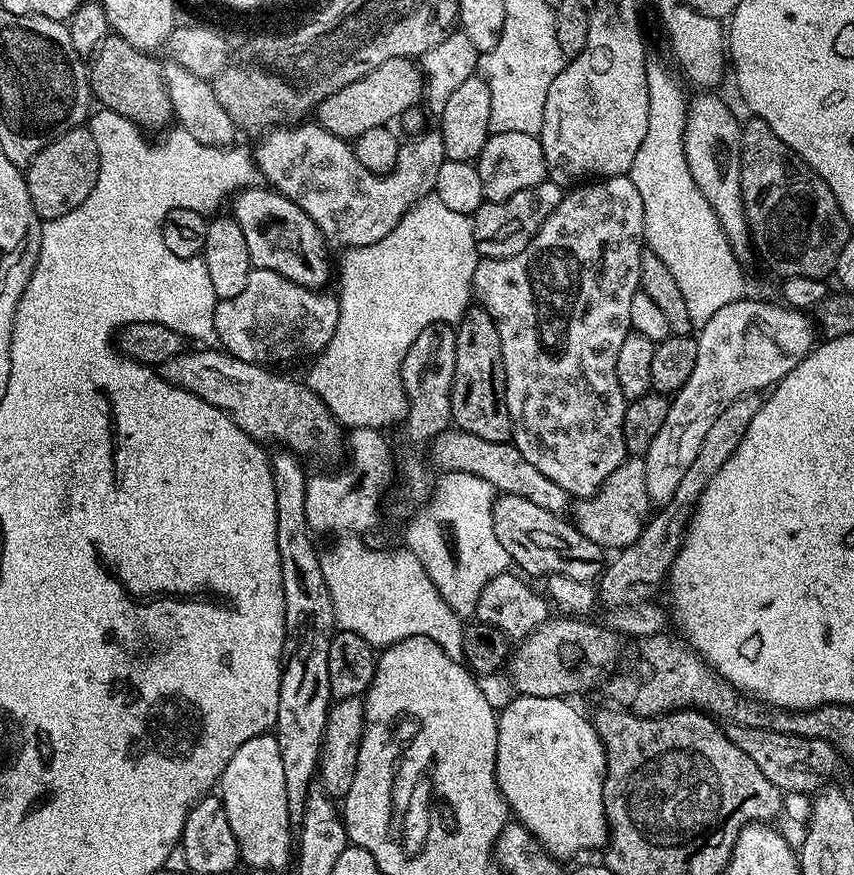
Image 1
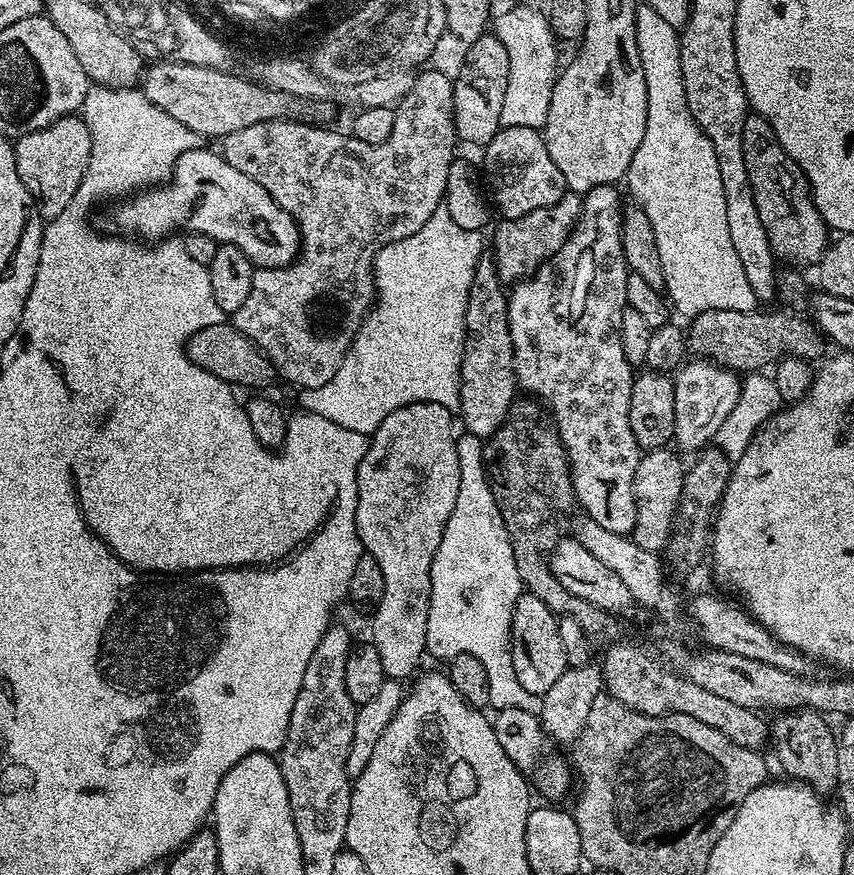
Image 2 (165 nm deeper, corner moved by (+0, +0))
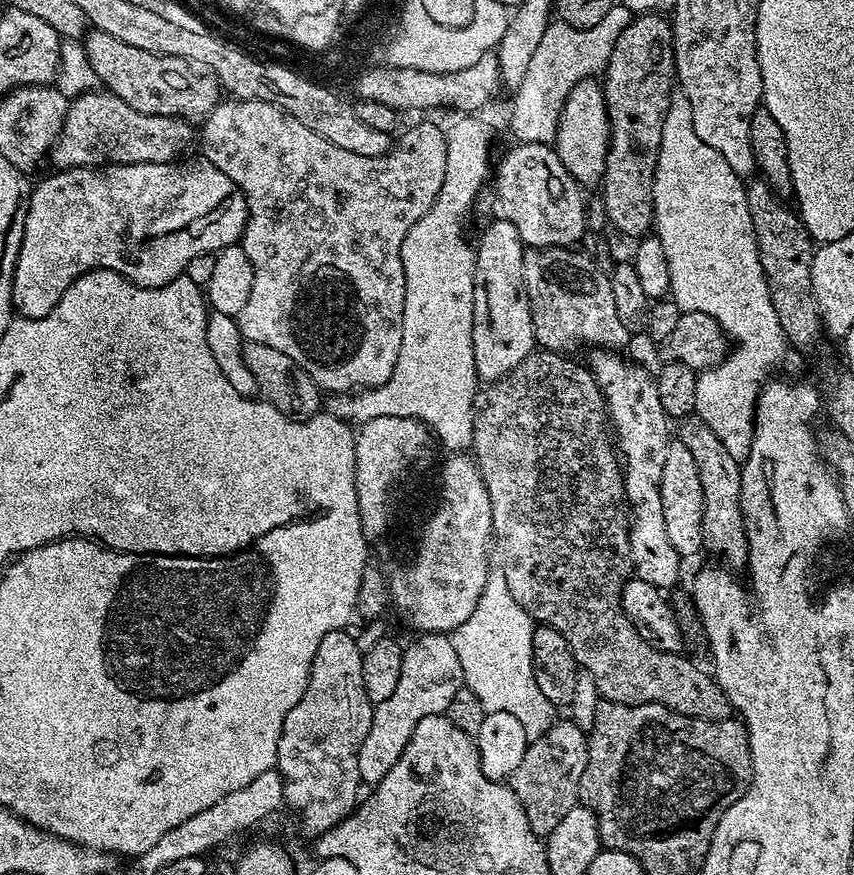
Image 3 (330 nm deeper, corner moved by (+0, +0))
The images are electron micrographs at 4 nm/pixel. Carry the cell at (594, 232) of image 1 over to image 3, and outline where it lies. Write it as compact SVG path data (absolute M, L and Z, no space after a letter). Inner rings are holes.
M596 350L593 353L586 364L604 393L606 420L614 433L614 444L622 461L624 500L630 509L628 541L632 551L632 572L637 580L669 590L675 586L682 564L682 557L678 550L674 550L666 534L660 498L662 470L666 466L666 450L670 443L670 418L662 410L662 400L658 398L658 386L651 371L648 373L642 365L623 360L620 357L623 355L616 350Z

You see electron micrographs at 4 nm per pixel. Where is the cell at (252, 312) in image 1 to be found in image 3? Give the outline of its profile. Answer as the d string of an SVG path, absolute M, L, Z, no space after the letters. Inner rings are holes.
M221 99L215 110L202 121L198 128L198 144L203 159L208 160L218 170L222 170L237 184L246 198L248 221L244 227L242 246L246 250L246 258L254 266L254 287L250 289L250 298L246 306L235 317L238 330L247 342L262 342L279 350L289 358L294 358L302 370L314 378L316 385L328 394L351 394L357 390L382 386L394 374L394 366L398 362L398 350L402 350L402 314L406 306L406 274L402 266L402 242L406 234L410 234L410 226L422 218L436 204L438 194L442 190L442 182L446 182L446 174L450 167L448 155L448 137L443 127L436 124L416 124L404 133L388 149L384 156L366 158L366 154L350 154L350 150L342 150L342 146L334 146L334 142L326 142L322 134L314 134L310 126L302 126L298 118L294 118L286 110L276 104L261 100Z

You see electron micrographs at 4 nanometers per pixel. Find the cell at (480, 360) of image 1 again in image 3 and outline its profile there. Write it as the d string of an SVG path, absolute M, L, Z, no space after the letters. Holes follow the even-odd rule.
M495 218L484 228L480 241L475 241L474 266L474 366L480 382L500 380L518 366L537 347L526 282L522 278L522 258L526 245L518 229L503 218Z

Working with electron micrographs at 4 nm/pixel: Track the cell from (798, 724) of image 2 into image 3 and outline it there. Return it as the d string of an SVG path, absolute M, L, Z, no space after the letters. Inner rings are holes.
M693 414L683 417L679 421L680 432L678 439L698 466L698 478L702 481L702 534L704 535L704 548L712 556L717 556L717 561L723 562L729 569L743 569L748 562L748 539L744 529L744 515L740 509L740 481L741 461L730 458L726 446L715 437L710 426L702 422L699 416Z

